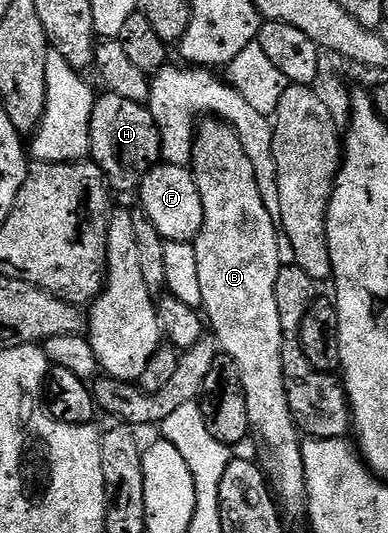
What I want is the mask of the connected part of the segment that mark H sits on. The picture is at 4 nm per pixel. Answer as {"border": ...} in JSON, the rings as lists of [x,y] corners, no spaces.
{"border":[[[107,91],[100,94],[93,105],[89,121],[90,158],[103,171],[103,178],[116,192],[138,192],[141,181],[160,162],[163,154],[161,123],[155,120],[147,103],[129,101],[126,97],[117,97],[117,93]]]}

